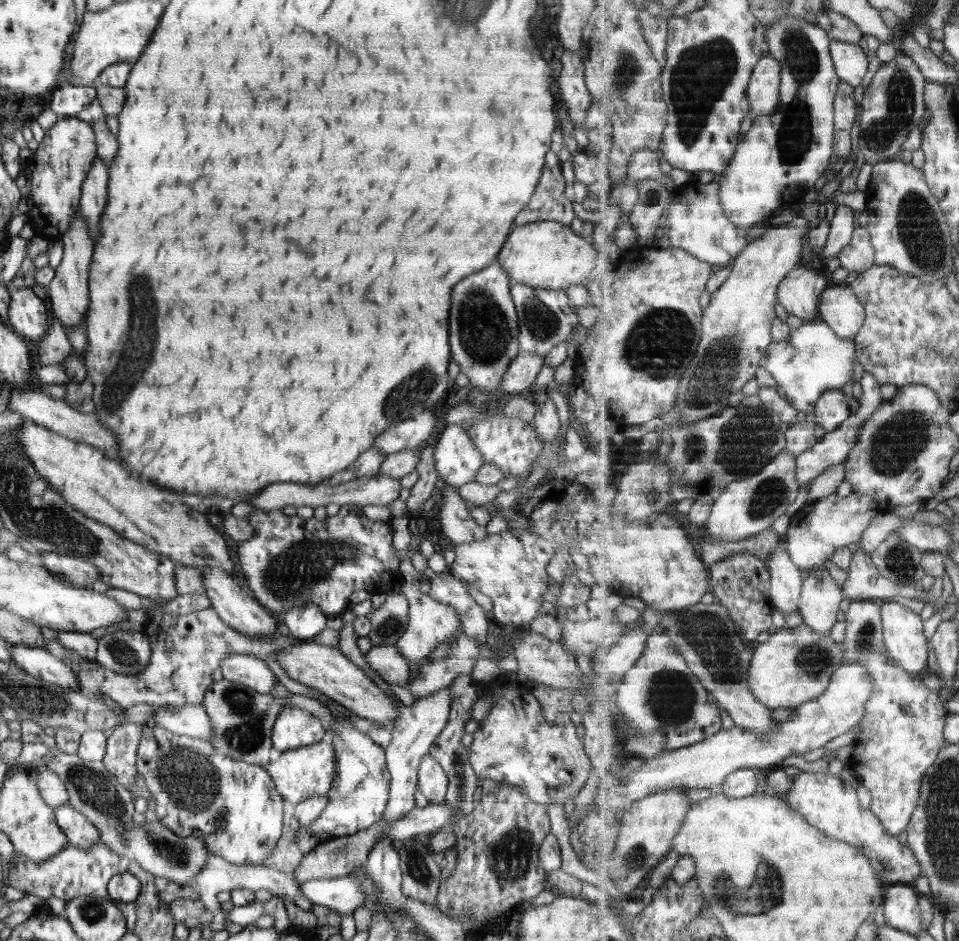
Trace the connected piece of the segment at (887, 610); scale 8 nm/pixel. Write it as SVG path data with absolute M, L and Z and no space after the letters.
M885 600L882 608L884 632L893 658L914 675L930 669L932 646L926 636L926 620L900 602Z

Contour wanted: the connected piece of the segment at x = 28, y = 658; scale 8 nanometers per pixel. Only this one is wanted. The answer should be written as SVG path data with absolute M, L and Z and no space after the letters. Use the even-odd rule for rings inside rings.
M9 644L12 652L12 663L20 670L50 683L54 683L64 691L78 693L78 676L66 666L62 660L49 654L46 649L26 647L26 645Z

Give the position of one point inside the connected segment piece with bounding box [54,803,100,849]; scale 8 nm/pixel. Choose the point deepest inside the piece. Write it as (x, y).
(80, 832)

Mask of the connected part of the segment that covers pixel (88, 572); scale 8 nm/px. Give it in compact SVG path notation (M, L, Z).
M41 551L35 560L55 576L67 580L74 586L89 588L95 580L101 580L99 570L93 564L84 562L81 558Z

